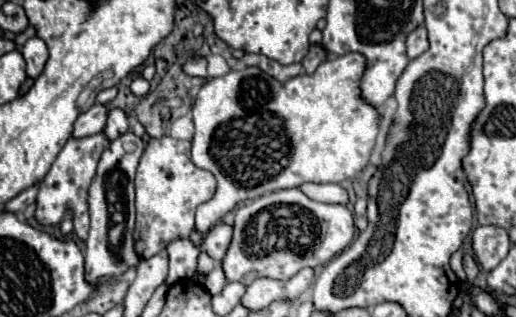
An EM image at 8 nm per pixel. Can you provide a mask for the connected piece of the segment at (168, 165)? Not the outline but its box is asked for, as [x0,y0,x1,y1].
[134,137,216,259]

